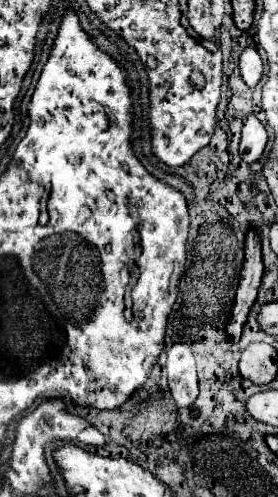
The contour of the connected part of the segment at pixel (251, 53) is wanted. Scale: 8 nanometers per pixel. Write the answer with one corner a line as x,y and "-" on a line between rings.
246,47
240,55
240,73
248,87
256,87
262,77
262,59
254,47

